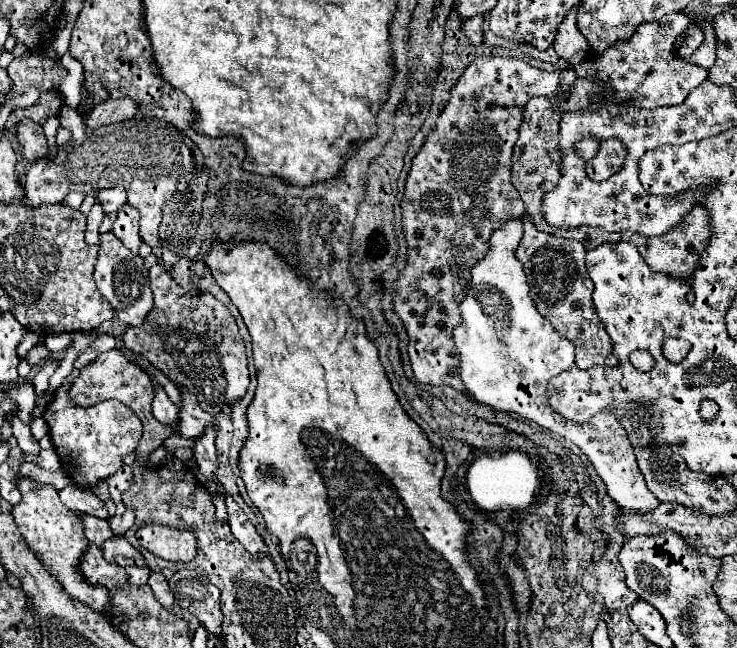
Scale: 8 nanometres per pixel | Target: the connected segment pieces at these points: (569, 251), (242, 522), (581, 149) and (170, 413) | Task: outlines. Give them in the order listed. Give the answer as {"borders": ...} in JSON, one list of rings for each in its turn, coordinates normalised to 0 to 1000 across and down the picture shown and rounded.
{"borders":[[[[711,341],[711,366],[706,372],[706,381],[700,387],[700,397],[708,403],[716,437],[719,437],[719,455],[727,468],[727,477],[735,489],[741,489],[749,505],[768,523],[779,526],[782,532],[782,566],[801,569],[803,563],[836,563],[833,545],[830,545],[830,526],[817,505],[817,498],[809,489],[809,477],[803,468],[803,434],[795,421],[792,394],[795,384],[787,372],[776,369],[754,369],[752,363],[735,360],[716,341]]],[[[307,764],[307,782],[309,782],[309,810],[318,823],[318,829],[326,835],[326,841],[342,856],[364,853],[364,844],[355,835],[355,829],[350,826],[347,813],[342,810],[336,795],[326,785],[326,779],[312,764]]],[[[792,211],[792,215],[784,221],[784,236],[787,236],[787,242],[790,242],[792,248],[803,245],[803,242],[809,239],[809,233],[811,233],[811,224],[814,224],[814,218],[809,218],[809,215],[803,215],[803,211]]],[[[217,591],[209,600],[206,637],[220,653],[239,653],[239,647],[242,647],[242,631],[233,625],[233,619],[228,616],[228,610],[225,610],[225,603],[223,603],[223,597]]]]}

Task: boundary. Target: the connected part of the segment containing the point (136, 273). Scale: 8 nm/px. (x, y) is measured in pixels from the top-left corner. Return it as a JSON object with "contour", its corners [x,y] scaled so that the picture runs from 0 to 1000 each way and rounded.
{"contour":[[[155,360],[136,363],[136,390],[130,403],[128,434],[136,446],[136,452],[149,465],[149,471],[157,480],[157,489],[163,498],[174,505],[193,502],[198,486],[206,477],[206,449],[204,449],[204,431],[201,415],[195,412],[195,403],[190,394],[179,394],[174,381],[166,378],[166,372]]]}

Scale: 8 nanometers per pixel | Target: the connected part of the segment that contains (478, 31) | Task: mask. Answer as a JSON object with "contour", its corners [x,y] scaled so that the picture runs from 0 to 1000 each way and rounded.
{"contour":[[[646,23],[646,26],[630,29],[630,35],[627,35],[627,45],[630,45],[630,51],[635,54],[635,60],[638,60],[640,69],[651,69],[654,60],[657,60],[654,32],[657,32],[657,23]]]}

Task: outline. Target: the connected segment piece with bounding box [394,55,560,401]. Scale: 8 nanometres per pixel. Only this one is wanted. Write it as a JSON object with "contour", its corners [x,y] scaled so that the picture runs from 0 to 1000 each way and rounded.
{"contour":[[[676,85],[643,91],[638,103],[630,110],[630,116],[621,122],[619,134],[613,137],[613,153],[597,174],[594,190],[583,205],[581,218],[559,248],[545,310],[548,332],[545,344],[554,375],[554,406],[537,434],[535,477],[545,498],[551,502],[556,520],[554,548],[567,591],[611,594],[632,616],[646,619],[624,588],[624,557],[613,529],[613,511],[624,498],[621,471],[635,455],[638,412],[657,397],[668,360],[678,353],[673,350],[673,344],[678,347],[684,341],[711,335],[711,313],[700,298],[697,285],[692,282],[695,230],[700,224],[708,174],[719,150],[733,147],[730,140],[735,137],[738,150],[749,150],[757,140],[757,134],[760,134],[757,113],[733,110],[716,100],[714,94]]]}

